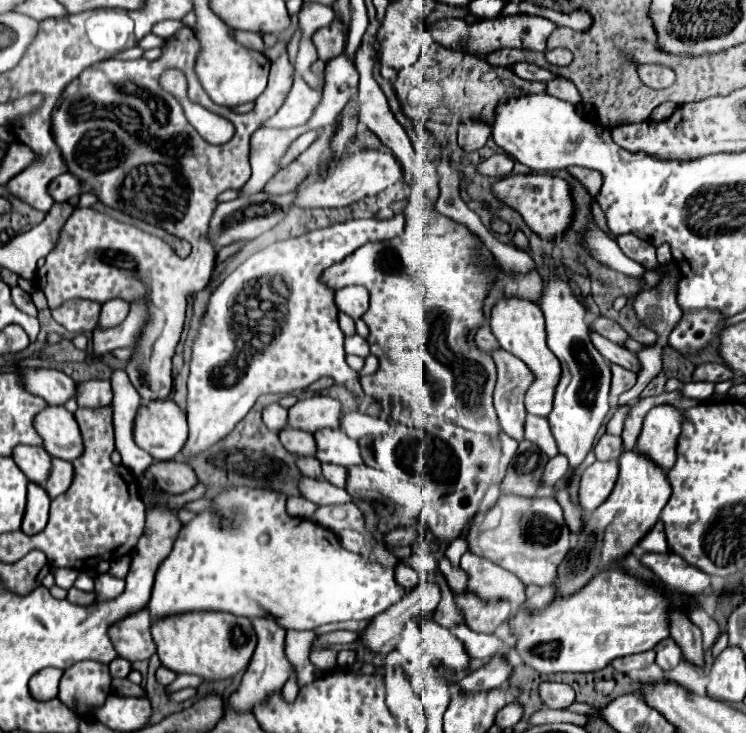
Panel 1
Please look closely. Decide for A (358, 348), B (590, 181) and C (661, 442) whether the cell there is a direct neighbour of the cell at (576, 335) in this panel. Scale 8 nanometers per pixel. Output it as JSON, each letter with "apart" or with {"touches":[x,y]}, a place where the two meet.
{"A":"apart","B":"apart","C":"apart"}

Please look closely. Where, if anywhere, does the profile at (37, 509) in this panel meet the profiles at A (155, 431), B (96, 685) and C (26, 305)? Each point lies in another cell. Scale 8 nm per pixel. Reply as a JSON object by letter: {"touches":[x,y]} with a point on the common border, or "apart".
{"A":"apart","B":"apart","C":"apart"}

